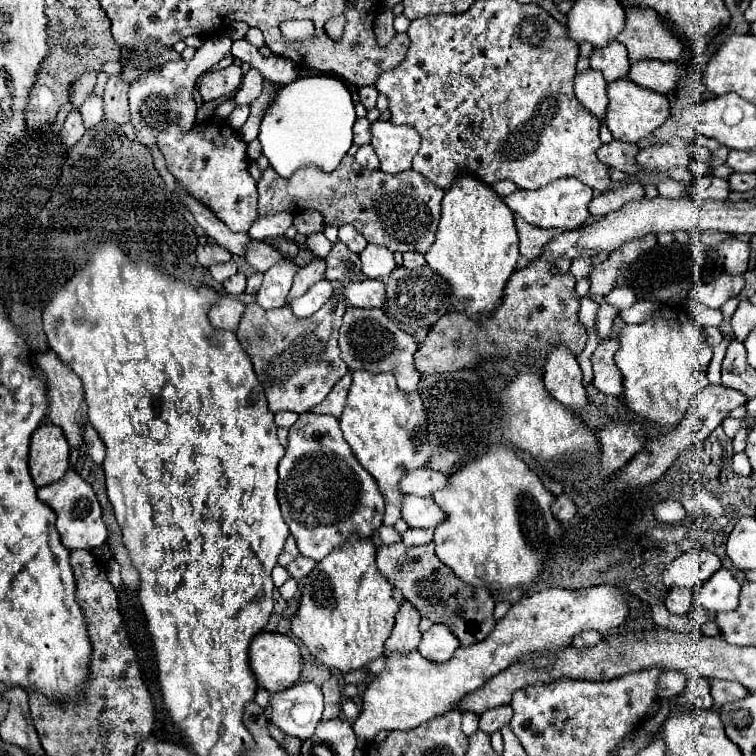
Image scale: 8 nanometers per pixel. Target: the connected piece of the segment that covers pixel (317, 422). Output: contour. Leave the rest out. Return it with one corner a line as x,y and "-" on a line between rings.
305,412
295,426
289,428
287,454
279,462
277,496
283,518
297,538
301,554
315,562
323,560
351,534
371,538
383,524
383,496
371,474
353,458
353,452
339,430
339,420
331,416

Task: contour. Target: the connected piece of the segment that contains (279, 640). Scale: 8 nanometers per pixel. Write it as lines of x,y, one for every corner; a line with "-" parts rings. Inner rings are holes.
261,632
251,640
249,666
257,686
273,694
291,688
299,680
301,654
289,636

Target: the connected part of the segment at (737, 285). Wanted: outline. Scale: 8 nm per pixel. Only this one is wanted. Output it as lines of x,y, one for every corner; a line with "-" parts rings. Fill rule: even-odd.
721,272
713,282
699,284
697,288
693,288
691,294
709,308
721,308
727,300
739,296
743,288
745,288
745,274

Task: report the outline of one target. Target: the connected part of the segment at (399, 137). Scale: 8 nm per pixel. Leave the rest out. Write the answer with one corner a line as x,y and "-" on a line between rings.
389,120
371,124
373,148
381,160
381,170
399,174
411,170
411,160
419,150
419,132
413,126
397,126

